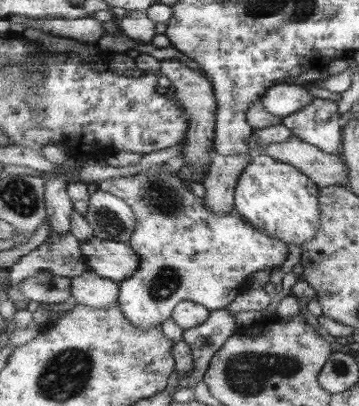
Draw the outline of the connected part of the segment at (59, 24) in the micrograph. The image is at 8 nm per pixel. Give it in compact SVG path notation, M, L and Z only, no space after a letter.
M85 17L82 19L62 19L62 18L46 18L45 20L39 20L39 18L33 18L33 22L30 22L29 26L31 28L39 29L49 34L53 34L54 36L65 37L70 39L75 39L78 42L85 42L85 43L96 43L98 39L102 39L102 35L106 34L104 28L102 28L102 21L96 19L96 17Z

